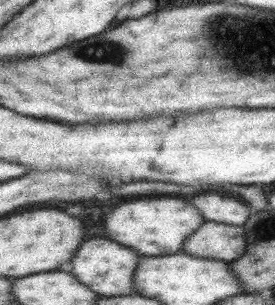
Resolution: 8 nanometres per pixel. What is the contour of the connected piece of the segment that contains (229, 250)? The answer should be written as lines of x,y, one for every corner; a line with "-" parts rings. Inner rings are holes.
204,222
184,241
184,252
200,258
212,258
232,262
246,251
242,226

